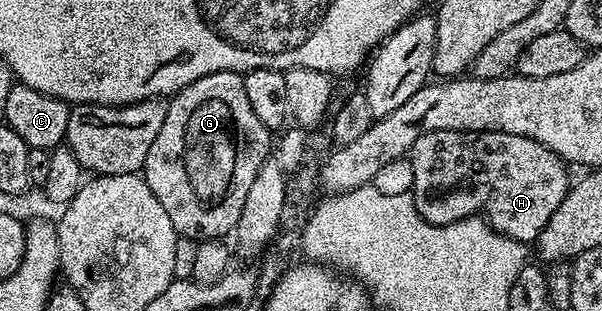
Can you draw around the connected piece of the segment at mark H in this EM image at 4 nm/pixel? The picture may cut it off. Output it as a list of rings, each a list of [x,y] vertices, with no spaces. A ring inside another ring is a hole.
[[[432,130],[416,138],[408,159],[415,179],[414,205],[428,223],[451,224],[481,214],[495,232],[522,244],[537,241],[572,183],[566,161],[520,134]]]

